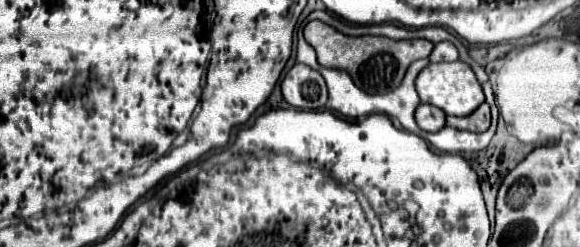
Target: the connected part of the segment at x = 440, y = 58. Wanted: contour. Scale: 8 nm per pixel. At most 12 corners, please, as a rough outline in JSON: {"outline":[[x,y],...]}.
{"outline":[[438,42],[430,62],[454,62],[458,50],[452,42]]}

